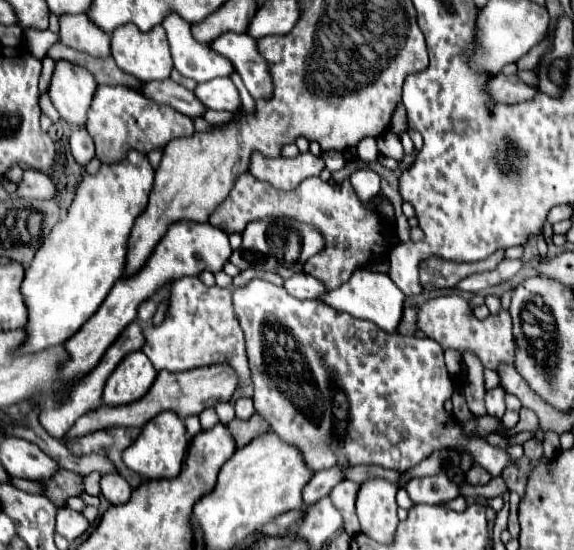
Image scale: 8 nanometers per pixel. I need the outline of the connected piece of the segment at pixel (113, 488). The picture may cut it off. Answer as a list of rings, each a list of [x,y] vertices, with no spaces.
[[[105,474],[101,478],[101,486],[103,486],[103,496],[111,504],[123,504],[131,496],[131,488],[129,488],[127,480],[121,478],[119,474]]]

